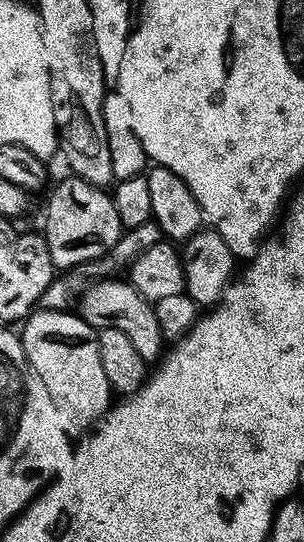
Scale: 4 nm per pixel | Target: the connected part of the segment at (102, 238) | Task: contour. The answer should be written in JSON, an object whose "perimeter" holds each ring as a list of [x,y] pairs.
{"perimeter":[[[67,177],[53,188],[44,210],[42,233],[56,268],[80,266],[108,256],[122,233],[113,195],[103,186],[95,186],[79,177]]]}

